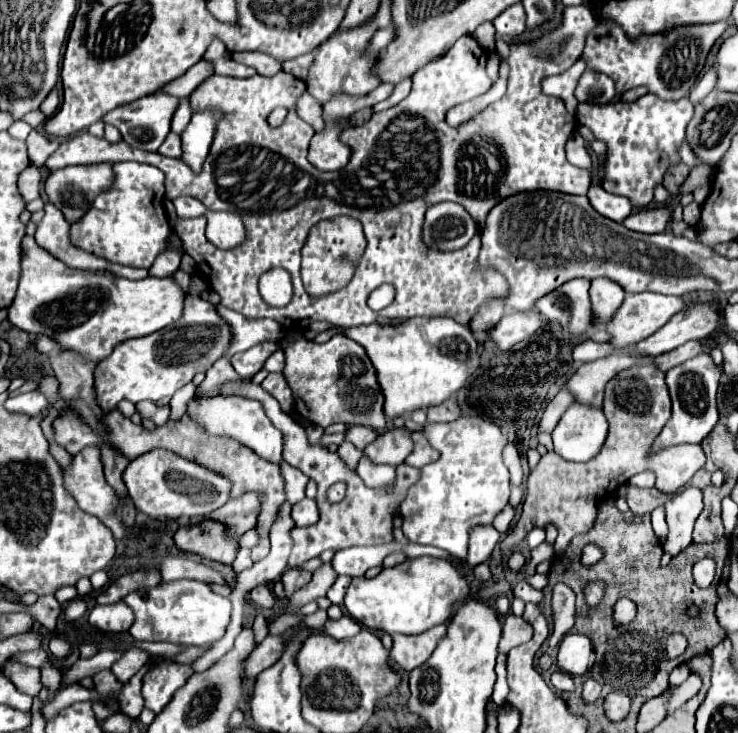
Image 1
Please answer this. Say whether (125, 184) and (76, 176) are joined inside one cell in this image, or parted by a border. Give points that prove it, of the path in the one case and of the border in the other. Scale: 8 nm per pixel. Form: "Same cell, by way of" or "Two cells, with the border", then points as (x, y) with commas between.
Two cells, with the border (83, 218), (86, 216), (86, 213), (89, 213), (96, 197), (99, 197), (103, 192), (108, 192), (115, 185), (116, 174), (112, 169), (113, 164)

